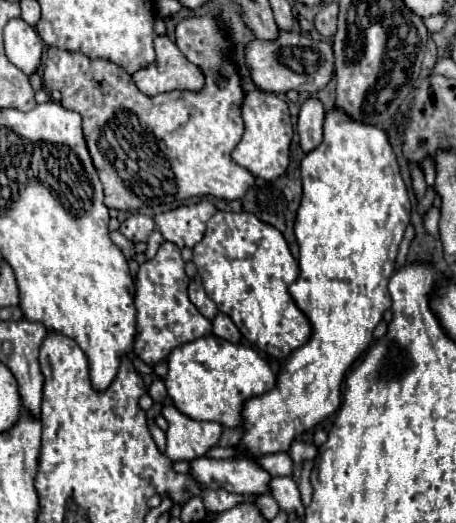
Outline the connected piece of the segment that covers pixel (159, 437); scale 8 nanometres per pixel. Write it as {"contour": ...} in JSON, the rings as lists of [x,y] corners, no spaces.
{"contour":[[[148,419],[148,427],[153,437],[153,440],[155,441],[159,450],[165,451],[165,448],[166,448],[165,432],[156,425],[154,420],[151,420],[151,419]]]}

